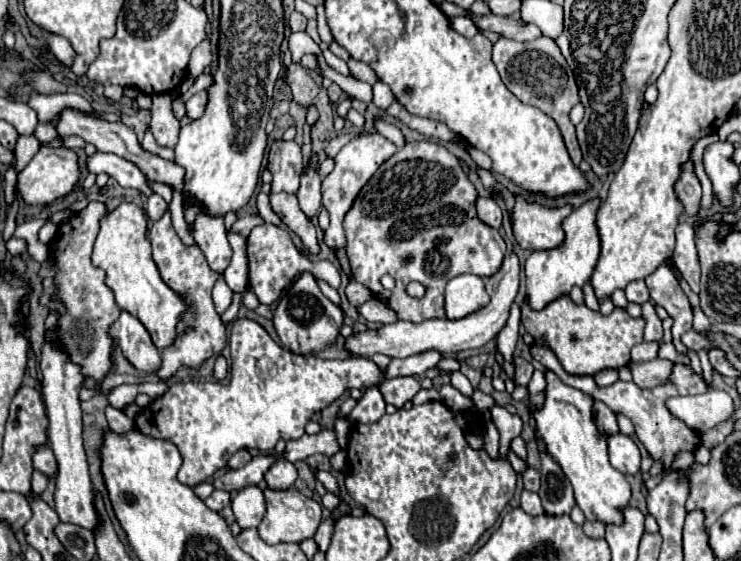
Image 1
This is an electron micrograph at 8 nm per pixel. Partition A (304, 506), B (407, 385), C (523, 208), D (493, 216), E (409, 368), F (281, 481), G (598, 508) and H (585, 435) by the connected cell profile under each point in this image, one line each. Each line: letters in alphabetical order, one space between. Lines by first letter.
A
B
C
D
E
F
G H

